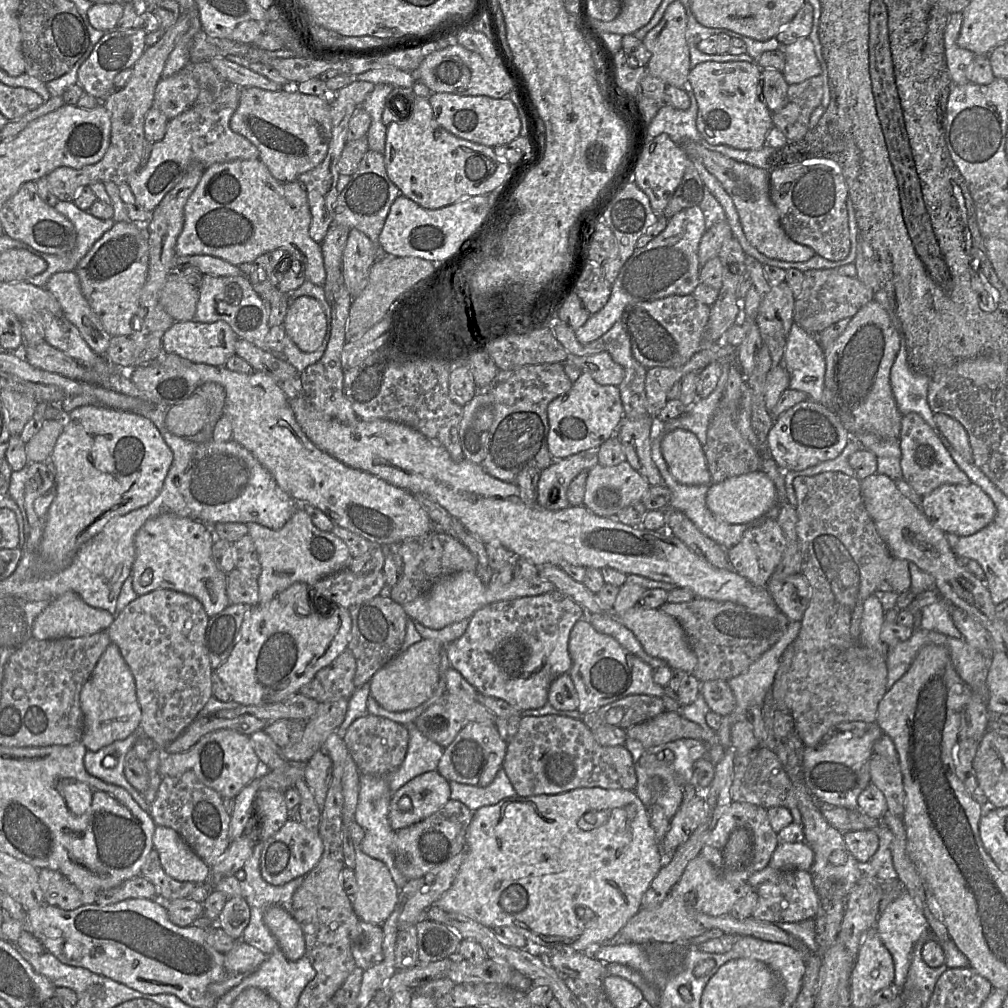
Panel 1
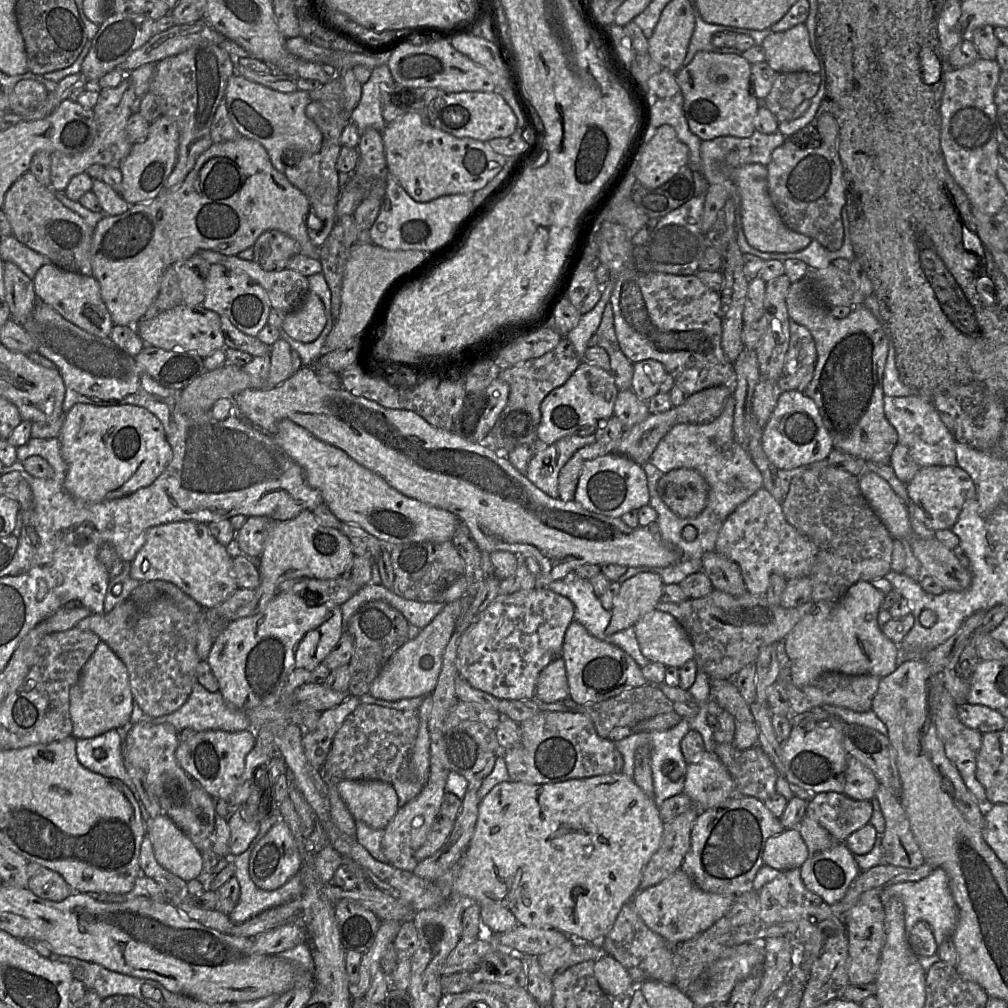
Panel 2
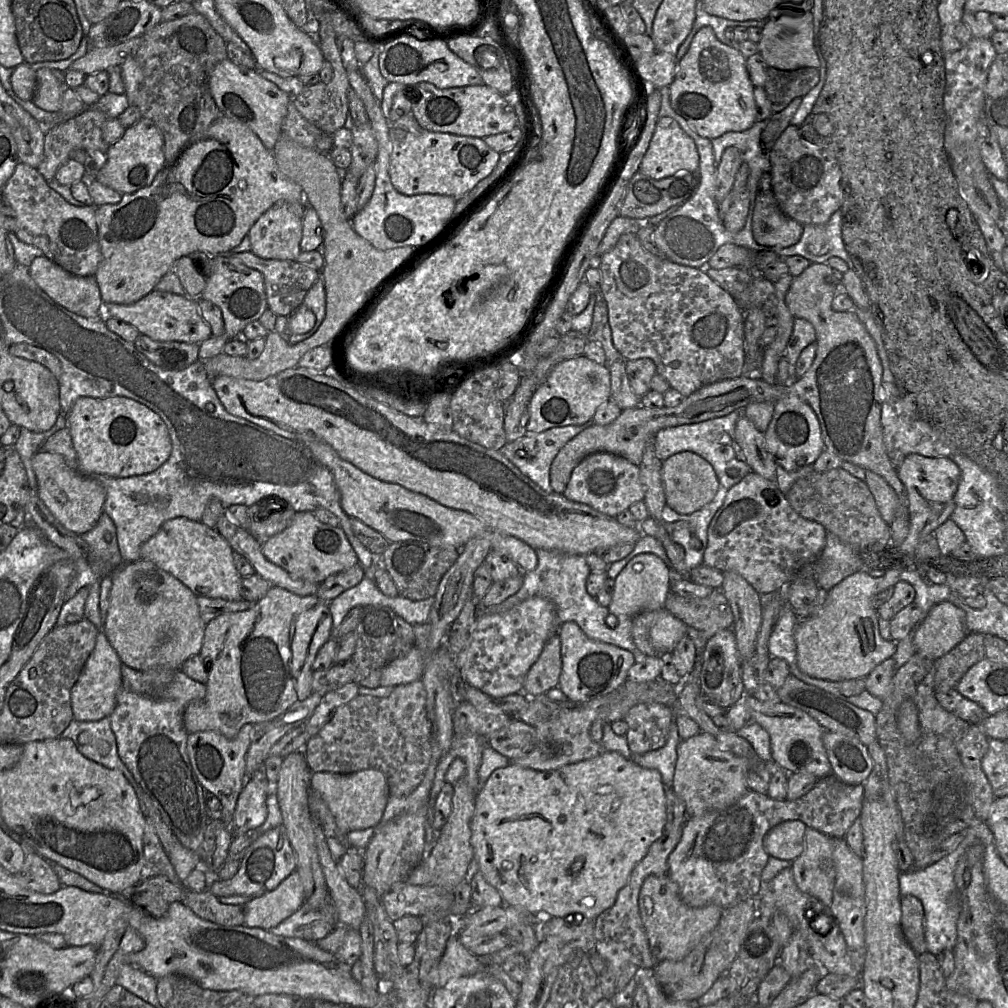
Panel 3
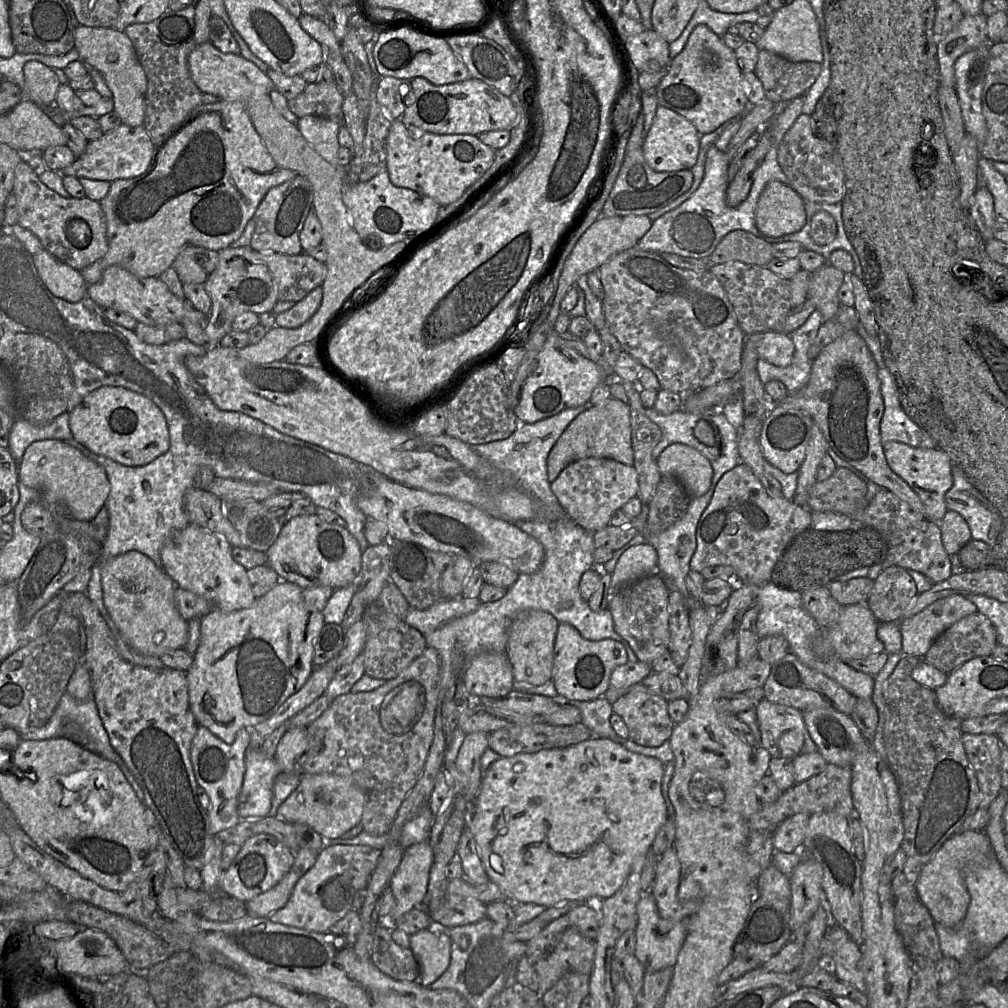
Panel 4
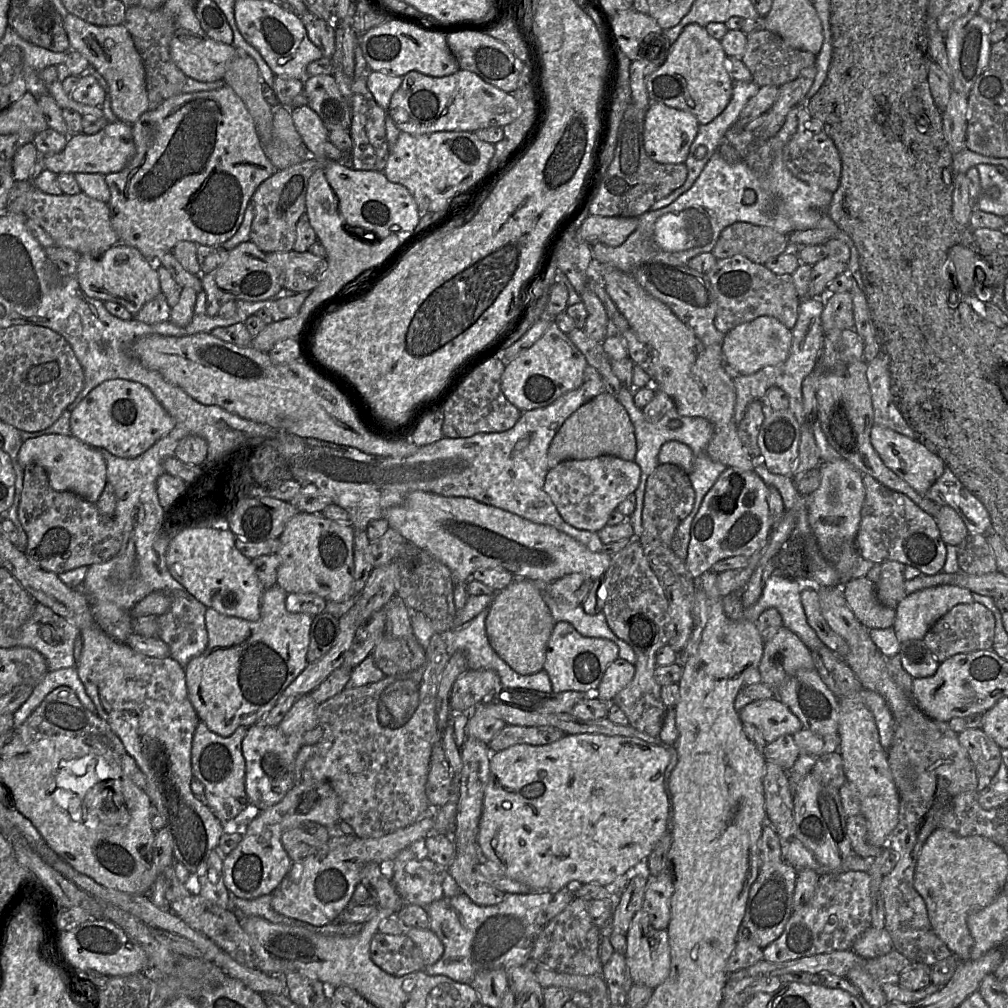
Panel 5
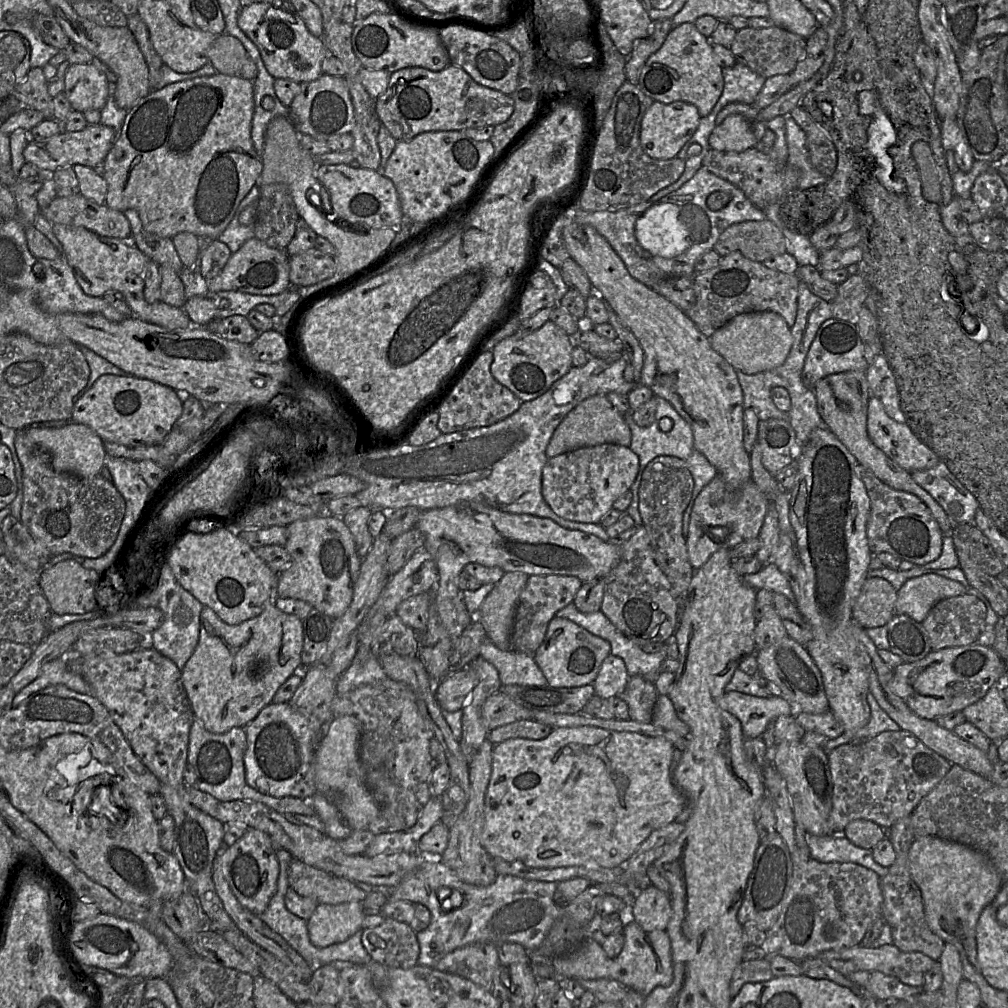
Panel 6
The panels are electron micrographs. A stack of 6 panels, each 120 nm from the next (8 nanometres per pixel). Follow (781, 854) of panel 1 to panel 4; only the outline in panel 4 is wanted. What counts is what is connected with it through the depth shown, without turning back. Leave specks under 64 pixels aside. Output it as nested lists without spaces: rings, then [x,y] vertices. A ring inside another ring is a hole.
[[[795,814],[778,825],[773,834],[773,847],[777,852],[792,853],[803,847],[809,815]]]

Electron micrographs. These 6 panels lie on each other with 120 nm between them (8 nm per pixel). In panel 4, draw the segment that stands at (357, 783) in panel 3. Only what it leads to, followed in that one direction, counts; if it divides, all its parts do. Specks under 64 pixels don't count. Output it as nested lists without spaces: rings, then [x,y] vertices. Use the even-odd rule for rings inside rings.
[[[330,773],[301,774],[299,785],[278,807],[276,817],[288,823],[306,824],[324,838],[335,839],[360,824],[364,802],[364,791],[349,777]]]

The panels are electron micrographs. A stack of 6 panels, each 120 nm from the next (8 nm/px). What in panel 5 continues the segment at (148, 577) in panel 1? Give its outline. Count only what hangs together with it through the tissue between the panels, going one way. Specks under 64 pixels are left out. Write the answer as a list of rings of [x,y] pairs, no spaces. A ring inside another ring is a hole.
[[[184,526],[178,533],[170,534],[170,542],[166,551],[166,564],[172,577],[207,608],[213,608],[226,616],[248,621],[257,621],[260,618],[264,589],[256,575],[252,560],[237,549],[236,536],[230,529]]]

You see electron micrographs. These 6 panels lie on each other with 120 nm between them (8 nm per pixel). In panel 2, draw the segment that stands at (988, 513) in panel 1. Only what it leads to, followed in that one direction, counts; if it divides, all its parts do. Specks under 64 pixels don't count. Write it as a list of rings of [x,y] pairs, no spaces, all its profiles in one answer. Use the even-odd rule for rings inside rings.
[[[927,466],[921,468],[906,484],[906,492],[914,505],[915,517],[929,530],[935,532],[951,529],[964,504],[976,495],[974,482],[959,466]]]

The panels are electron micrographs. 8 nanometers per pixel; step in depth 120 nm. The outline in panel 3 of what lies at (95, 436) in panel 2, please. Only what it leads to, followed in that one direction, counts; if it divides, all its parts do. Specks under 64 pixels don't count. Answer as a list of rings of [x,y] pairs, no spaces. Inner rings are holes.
[[[126,397],[76,400],[66,416],[84,479],[96,475],[126,478],[149,474],[162,466],[172,451],[168,429],[161,417],[143,404]]]

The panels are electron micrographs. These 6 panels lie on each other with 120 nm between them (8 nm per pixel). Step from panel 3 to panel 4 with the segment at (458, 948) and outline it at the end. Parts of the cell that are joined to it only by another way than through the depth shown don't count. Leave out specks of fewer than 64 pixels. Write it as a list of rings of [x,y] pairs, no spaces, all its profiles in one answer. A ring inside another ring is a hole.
[[[432,922],[428,929],[410,935],[410,948],[420,968],[418,981],[425,987],[446,971],[451,960],[451,939],[444,929]]]

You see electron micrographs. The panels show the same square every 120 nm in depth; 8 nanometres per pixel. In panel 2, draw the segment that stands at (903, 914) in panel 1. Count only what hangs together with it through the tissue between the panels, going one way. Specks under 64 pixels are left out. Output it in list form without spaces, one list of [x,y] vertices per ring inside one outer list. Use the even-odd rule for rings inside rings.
[[[942,868],[934,869],[927,877],[920,881],[907,881],[892,885],[884,889],[880,894],[882,895],[882,904],[889,897],[896,897],[903,903],[907,935],[917,922],[924,921],[929,925],[938,946],[947,938],[952,938],[958,922],[958,907],[949,888],[947,874]]]

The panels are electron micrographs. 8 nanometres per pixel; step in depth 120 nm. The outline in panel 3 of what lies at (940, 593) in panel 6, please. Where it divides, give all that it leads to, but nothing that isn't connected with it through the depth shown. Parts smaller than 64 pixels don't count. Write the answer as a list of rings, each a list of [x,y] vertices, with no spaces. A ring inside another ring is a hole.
[[[949,601],[934,605],[914,630],[915,654],[936,660],[967,635],[965,612]]]

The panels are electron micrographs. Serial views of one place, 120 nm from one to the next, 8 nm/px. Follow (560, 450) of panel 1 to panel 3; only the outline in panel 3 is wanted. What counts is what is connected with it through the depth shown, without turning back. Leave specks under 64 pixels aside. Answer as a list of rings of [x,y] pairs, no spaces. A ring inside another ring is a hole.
[[[584,355],[556,365],[545,381],[537,386],[529,404],[527,430],[540,433],[554,427],[581,425],[591,421],[597,408],[610,399],[611,377],[607,365]]]

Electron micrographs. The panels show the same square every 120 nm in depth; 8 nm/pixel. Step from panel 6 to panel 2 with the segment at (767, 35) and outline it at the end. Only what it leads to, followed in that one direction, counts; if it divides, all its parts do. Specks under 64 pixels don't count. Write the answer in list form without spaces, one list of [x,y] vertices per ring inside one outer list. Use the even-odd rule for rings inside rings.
[[[794,71],[778,73],[771,91],[762,102],[779,122],[793,119],[795,109],[819,90],[820,73]]]

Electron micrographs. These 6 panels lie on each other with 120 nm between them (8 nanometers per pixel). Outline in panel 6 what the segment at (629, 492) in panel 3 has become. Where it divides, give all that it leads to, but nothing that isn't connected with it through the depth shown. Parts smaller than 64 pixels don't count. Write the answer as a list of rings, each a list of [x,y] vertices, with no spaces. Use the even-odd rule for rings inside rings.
[[[613,443],[578,448],[548,458],[542,470],[542,495],[563,519],[599,524],[613,503],[630,490],[639,470],[639,457],[630,447]]]

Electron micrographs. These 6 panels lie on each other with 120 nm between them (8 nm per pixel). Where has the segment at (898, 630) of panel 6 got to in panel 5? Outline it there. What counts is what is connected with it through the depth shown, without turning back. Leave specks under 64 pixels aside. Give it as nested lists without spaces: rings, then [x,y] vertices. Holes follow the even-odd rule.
[[[909,640],[900,643],[898,655],[902,668],[913,678],[934,675],[939,663],[922,640]]]

